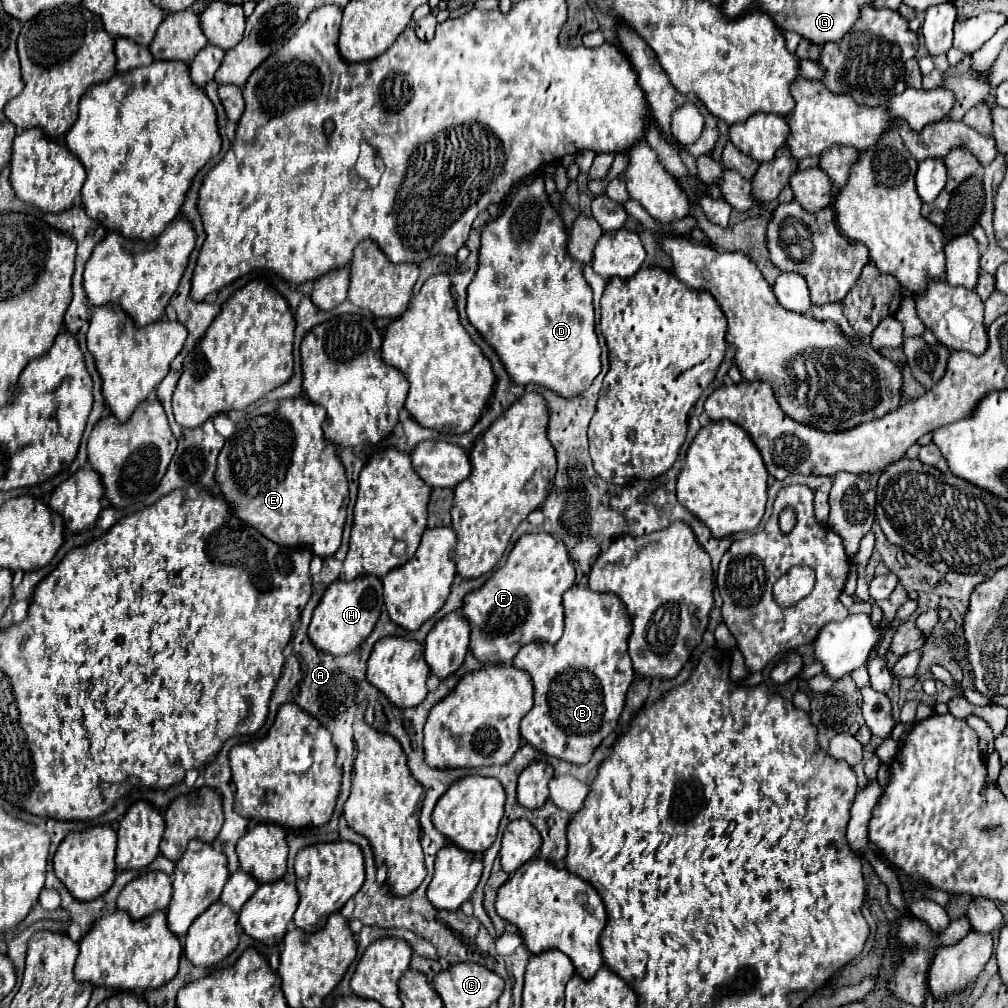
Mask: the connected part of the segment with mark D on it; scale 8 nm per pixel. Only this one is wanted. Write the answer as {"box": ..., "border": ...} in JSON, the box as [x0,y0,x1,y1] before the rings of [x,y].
{"box":[467,177,601,397],"border":[[[535,177],[509,193],[503,213],[483,227],[479,269],[467,289],[469,323],[497,351],[507,373],[519,385],[537,383],[561,397],[581,395],[601,371],[601,347],[595,335],[593,295],[583,277],[583,265],[567,253],[569,235],[559,213],[549,203],[543,179]]]}

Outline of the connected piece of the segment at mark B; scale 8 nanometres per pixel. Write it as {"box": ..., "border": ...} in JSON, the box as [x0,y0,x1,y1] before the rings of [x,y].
{"box":[513,585,633,765],"border":[[[577,585],[571,587],[563,595],[563,607],[565,607],[565,633],[563,633],[563,637],[555,645],[551,645],[551,643],[539,643],[539,641],[537,643],[527,643],[527,645],[521,647],[521,651],[513,659],[513,667],[521,669],[521,671],[527,671],[531,675],[531,679],[533,679],[533,685],[535,685],[533,709],[521,721],[521,737],[527,743],[535,745],[539,751],[543,751],[543,753],[547,753],[551,757],[559,757],[559,759],[563,759],[567,763],[585,765],[591,759],[593,751],[599,747],[599,743],[615,729],[615,725],[619,721],[619,715],[621,715],[621,709],[625,705],[625,693],[627,693],[627,689],[629,689],[629,685],[633,681],[633,667],[631,667],[631,659],[627,655],[627,639],[629,639],[629,633],[631,633],[631,619],[627,615],[625,605],[619,601],[619,597],[615,597],[611,593],[595,593],[589,587],[577,587]]]}

